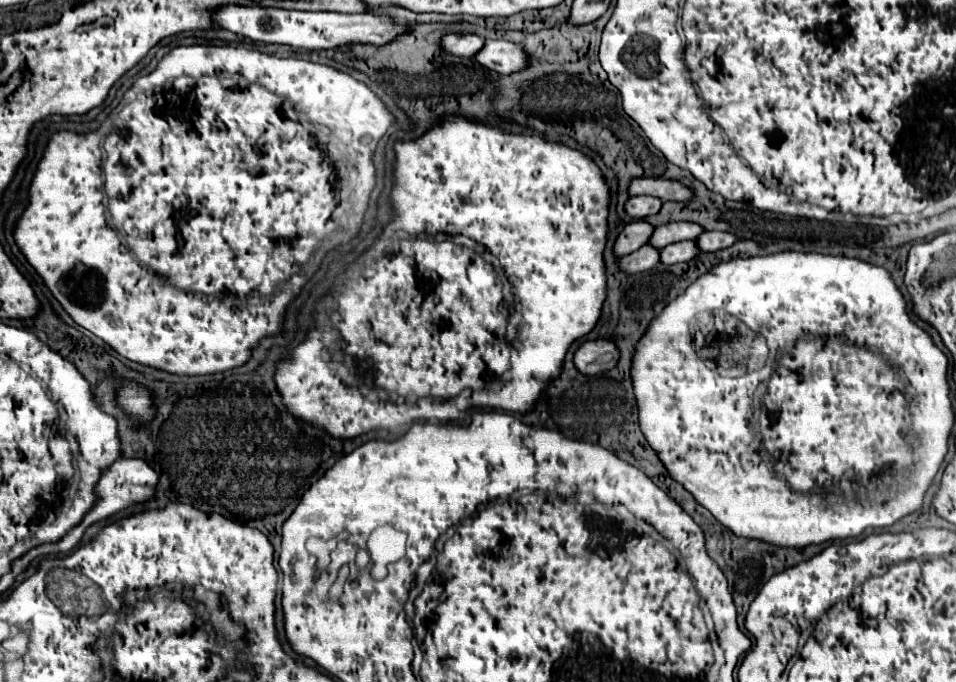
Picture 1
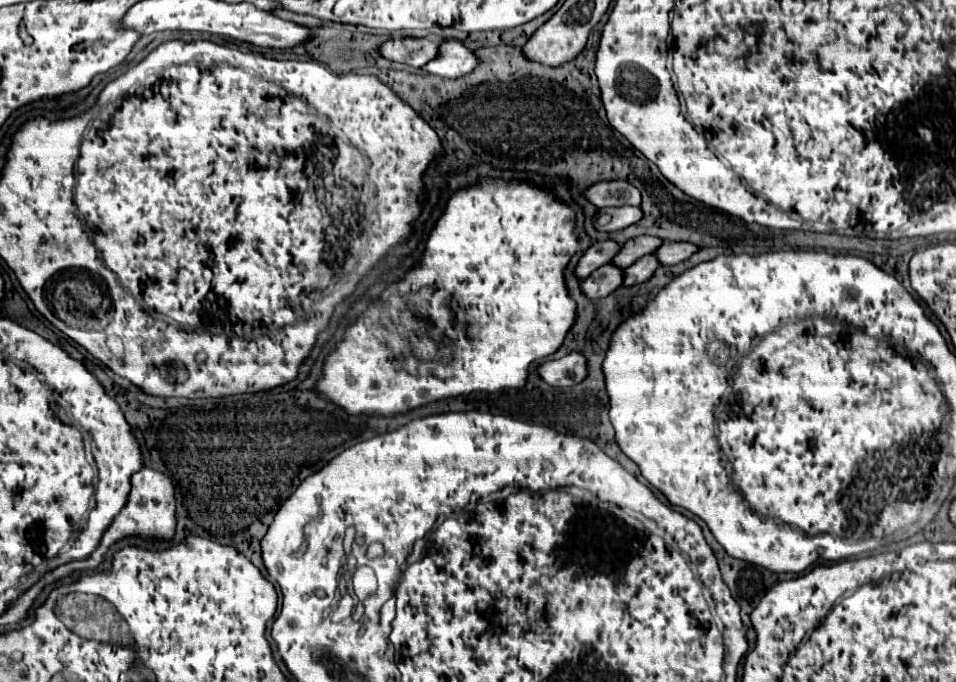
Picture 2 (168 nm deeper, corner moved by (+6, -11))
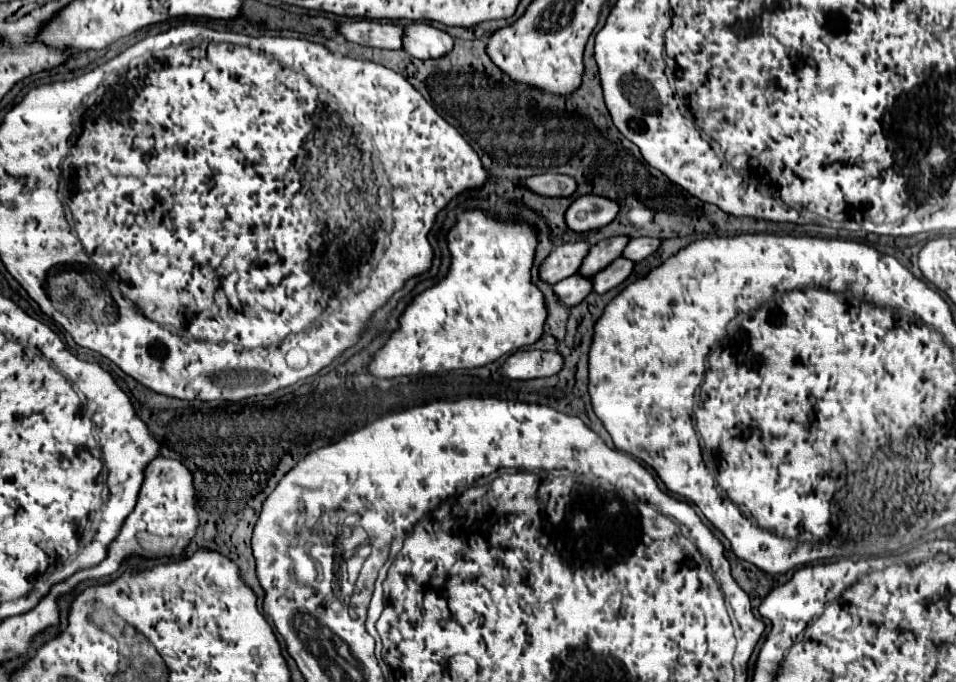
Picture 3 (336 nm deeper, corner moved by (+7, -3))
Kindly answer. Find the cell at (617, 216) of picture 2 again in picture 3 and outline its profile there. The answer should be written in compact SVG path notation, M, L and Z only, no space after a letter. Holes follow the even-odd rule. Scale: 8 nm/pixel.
M581 195L567 209L565 221L569 229L583 233L609 225L617 217L617 213L619 207L611 199L601 195Z

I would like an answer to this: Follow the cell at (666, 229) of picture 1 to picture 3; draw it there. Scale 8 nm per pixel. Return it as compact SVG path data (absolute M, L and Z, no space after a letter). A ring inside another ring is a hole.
M625 235L619 237L611 237L611 239L603 239L601 243L593 245L589 255L585 257L579 273L585 277L593 277L597 275L597 271L603 271L603 267L607 267L609 263L613 263L617 257L621 257L621 251L627 247L631 239Z

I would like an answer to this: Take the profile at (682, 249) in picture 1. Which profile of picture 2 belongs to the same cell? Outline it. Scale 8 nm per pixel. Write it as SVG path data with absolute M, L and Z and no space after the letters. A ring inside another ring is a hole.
M646 255L646 257L638 259L636 263L632 263L630 267L624 269L624 281L622 281L622 285L630 287L630 285L636 285L636 283L642 283L642 281L650 279L658 265L660 263L652 255Z

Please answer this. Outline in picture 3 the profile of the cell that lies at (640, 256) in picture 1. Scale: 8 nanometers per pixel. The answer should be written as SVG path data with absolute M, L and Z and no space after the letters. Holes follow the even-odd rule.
M577 273L577 275L571 275L571 277L563 279L561 283L553 285L553 289L559 295L561 303L565 303L567 307L575 307L593 291L593 285L591 285L591 277Z

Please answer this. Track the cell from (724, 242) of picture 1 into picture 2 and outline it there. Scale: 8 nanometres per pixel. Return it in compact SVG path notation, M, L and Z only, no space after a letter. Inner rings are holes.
M662 243L656 251L654 251L654 257L662 263L662 265L676 265L684 259L688 259L698 247L694 247L692 243Z

